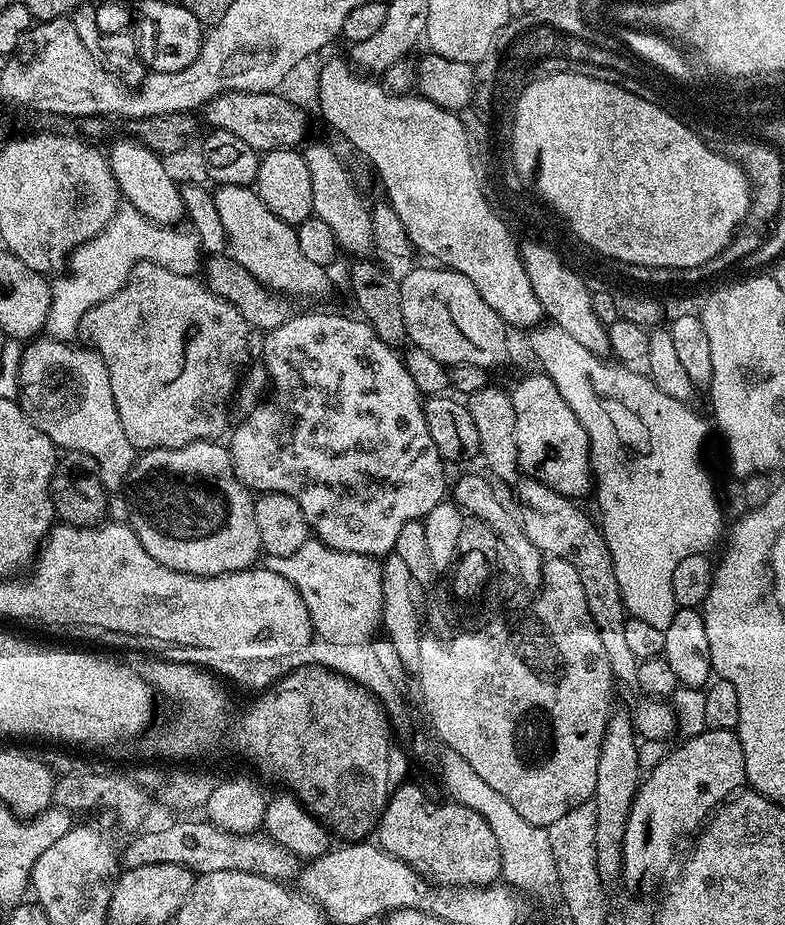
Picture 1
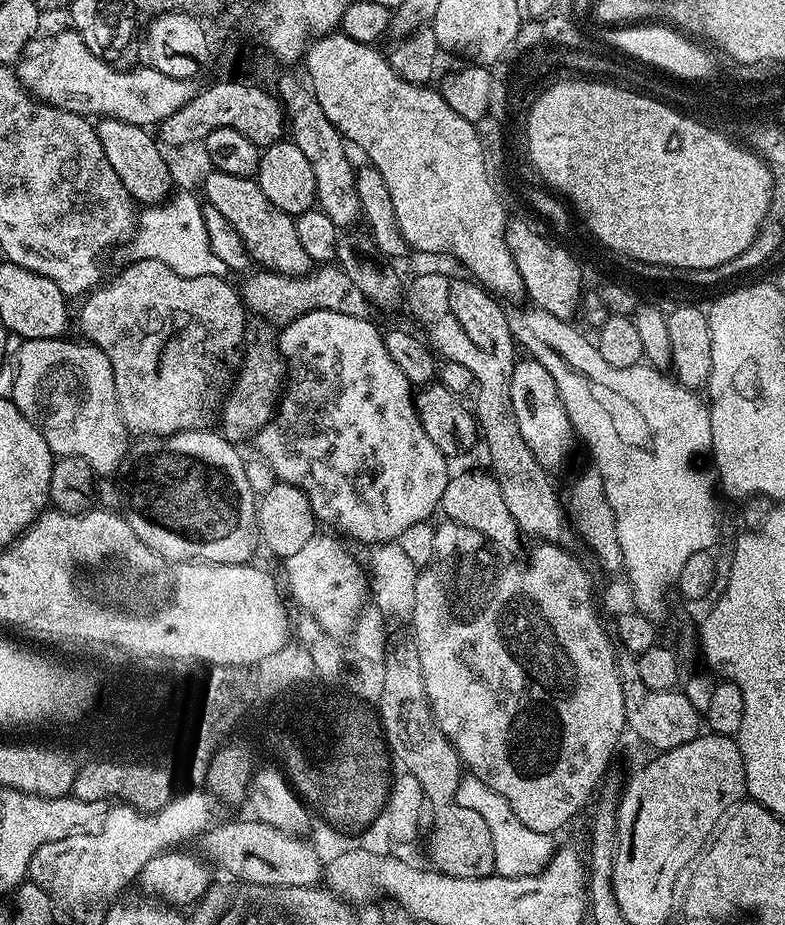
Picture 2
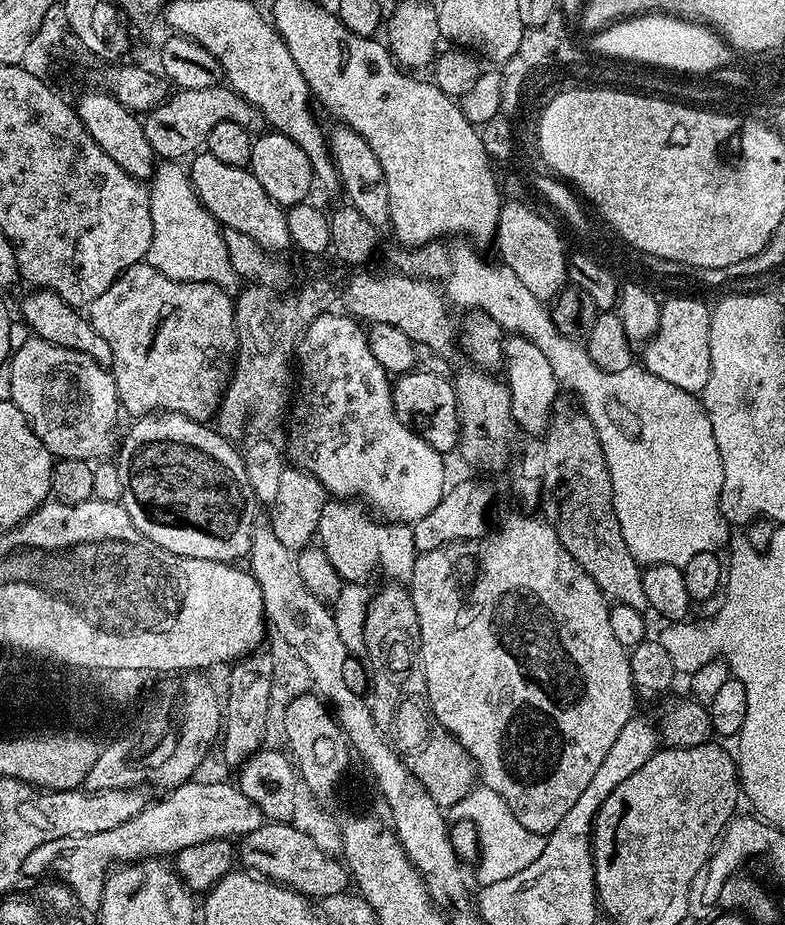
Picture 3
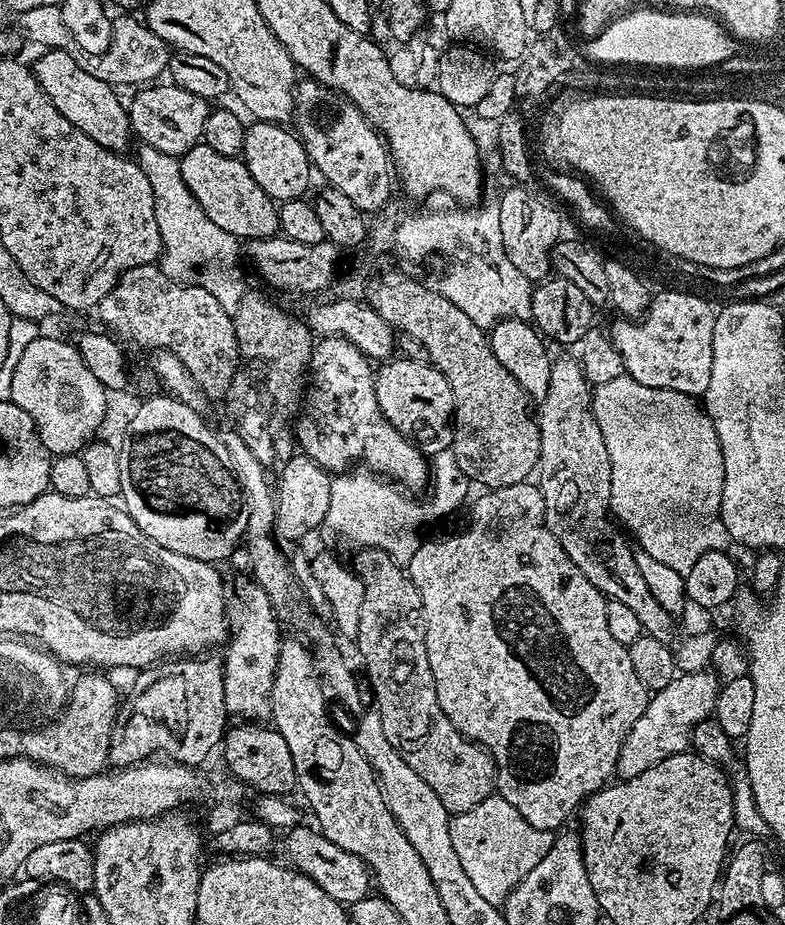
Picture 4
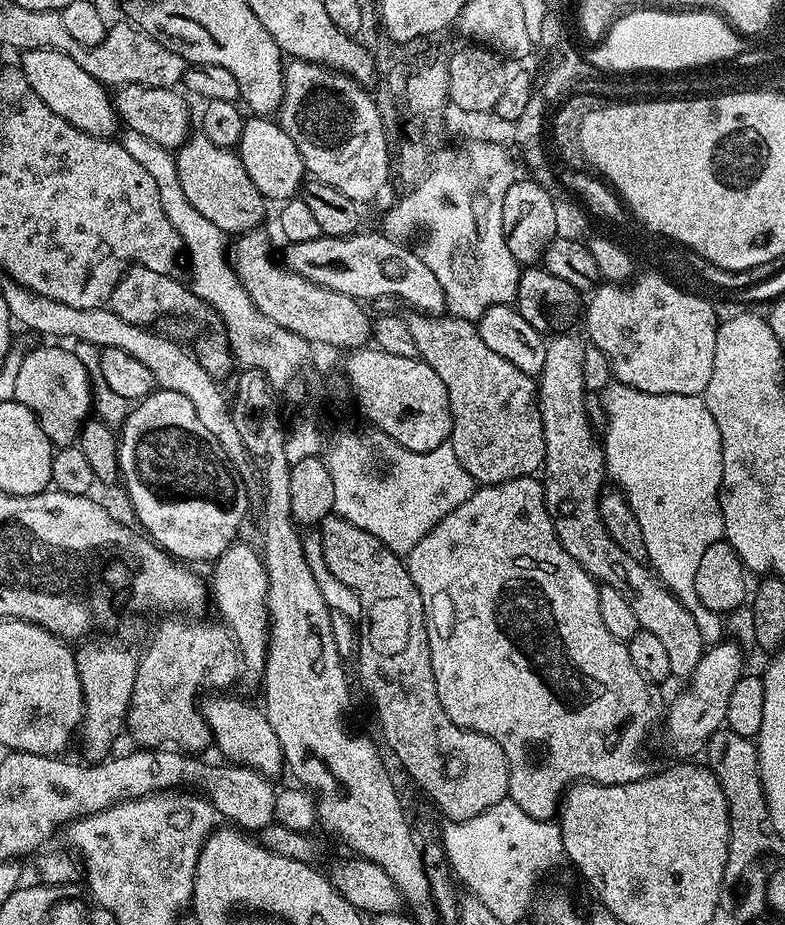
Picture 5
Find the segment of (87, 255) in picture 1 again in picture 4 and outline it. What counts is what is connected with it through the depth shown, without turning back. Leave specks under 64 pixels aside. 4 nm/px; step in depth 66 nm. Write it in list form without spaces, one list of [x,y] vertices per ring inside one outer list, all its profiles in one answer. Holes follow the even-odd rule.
[[[143,143],[139,145],[139,149],[138,163],[146,174],[146,178],[150,178],[150,186],[154,190],[154,210],[158,218],[160,237],[164,243],[164,250],[158,261],[159,268],[174,282],[198,286],[202,290],[206,290],[206,294],[214,294],[214,298],[218,298],[218,302],[222,302],[224,309],[233,313],[246,291],[244,272],[240,269],[240,260],[242,264],[241,241],[234,234],[222,230],[222,226],[214,226],[214,222],[210,222],[206,210],[202,210],[202,206],[198,206],[198,198],[194,198],[194,194],[190,194],[186,182],[182,182],[182,170],[177,157],[162,154],[159,150],[154,150],[153,146]]]

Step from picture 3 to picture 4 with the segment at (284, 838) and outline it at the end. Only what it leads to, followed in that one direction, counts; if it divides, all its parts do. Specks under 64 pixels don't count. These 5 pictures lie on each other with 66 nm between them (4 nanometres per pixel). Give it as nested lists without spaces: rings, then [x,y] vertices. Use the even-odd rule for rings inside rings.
[[[299,824],[285,835],[285,861],[296,871],[311,878],[330,898],[342,905],[351,906],[367,899],[372,890],[372,879],[361,859],[342,850],[340,846],[335,846],[334,842],[326,839],[317,829],[304,826]]]

